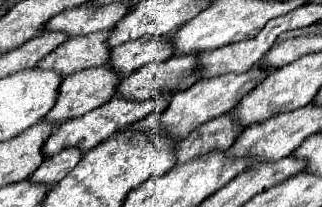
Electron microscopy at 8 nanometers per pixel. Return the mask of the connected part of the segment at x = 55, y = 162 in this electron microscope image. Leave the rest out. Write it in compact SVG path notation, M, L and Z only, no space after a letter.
M70 146L42 162L42 166L30 176L32 182L42 182L42 184L56 184L60 182L68 172L76 168L76 164L82 158L82 150L76 146Z

